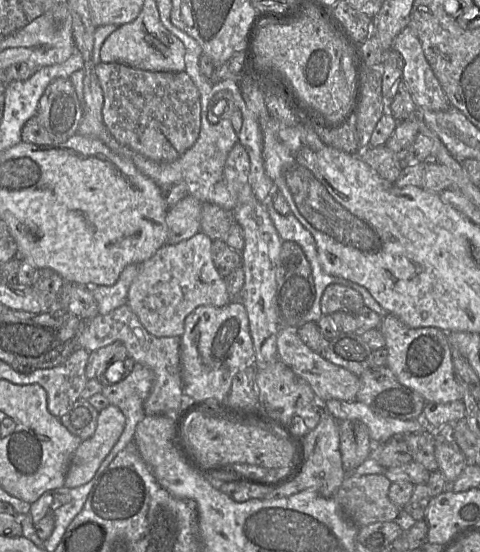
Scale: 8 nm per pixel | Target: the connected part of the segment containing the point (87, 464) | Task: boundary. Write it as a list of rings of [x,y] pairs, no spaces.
[[[108,405],[98,413],[94,434],[81,442],[68,467],[64,486],[75,488],[88,483],[95,476],[101,462],[117,443],[125,427],[121,410]]]

